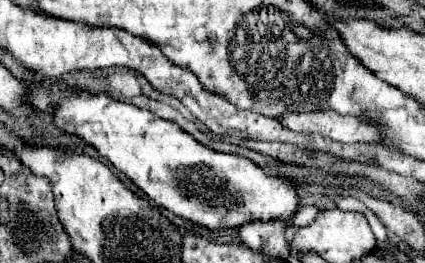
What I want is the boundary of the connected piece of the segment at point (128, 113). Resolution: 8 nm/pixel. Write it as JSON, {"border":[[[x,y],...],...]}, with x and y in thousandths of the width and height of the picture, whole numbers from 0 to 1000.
{"border":[[[87,281],[92,319],[68,319],[68,388],[111,418],[129,403],[129,479],[176,510],[252,601],[369,783],[487,875],[562,867],[614,837],[680,844],[704,798],[699,707],[661,669],[628,669],[600,616],[572,593],[525,586],[482,563],[416,471],[384,456],[313,395],[280,388],[256,357],[176,350],[144,304],[111,304]]]}

